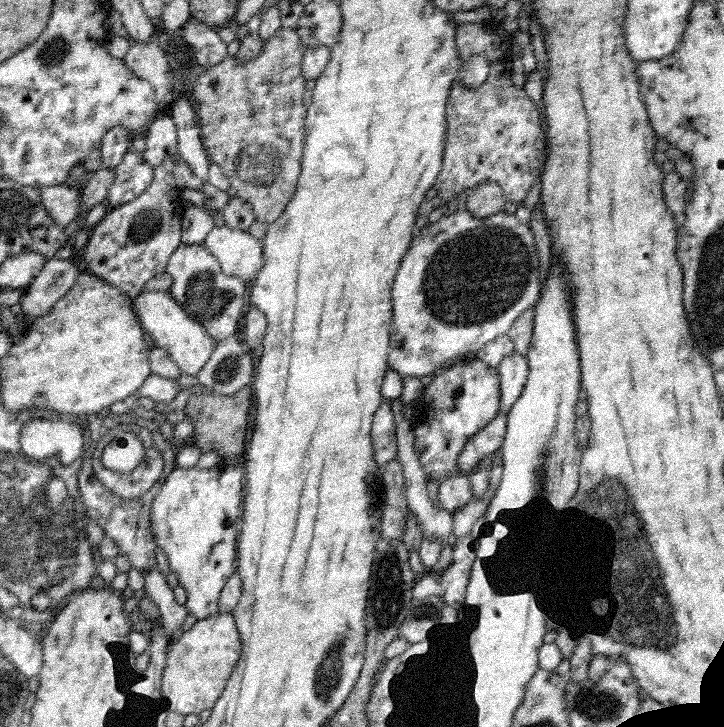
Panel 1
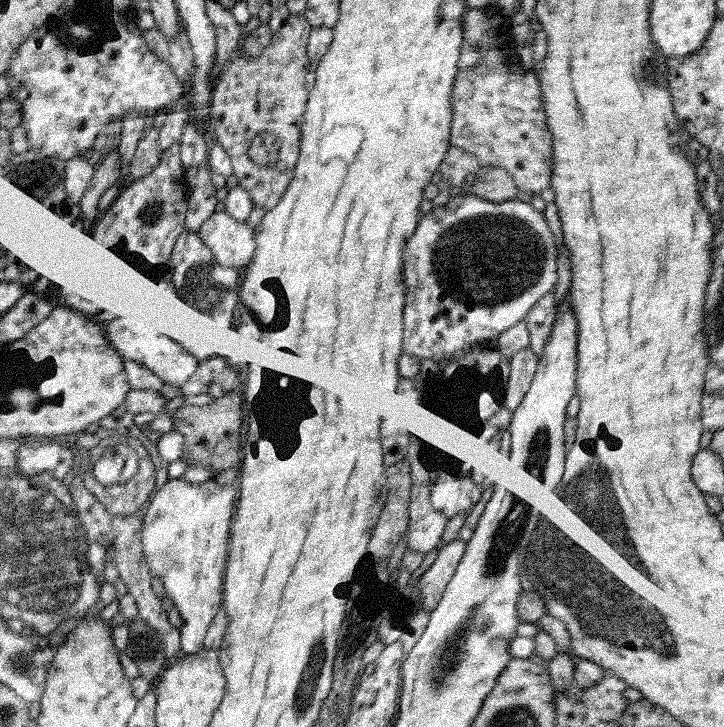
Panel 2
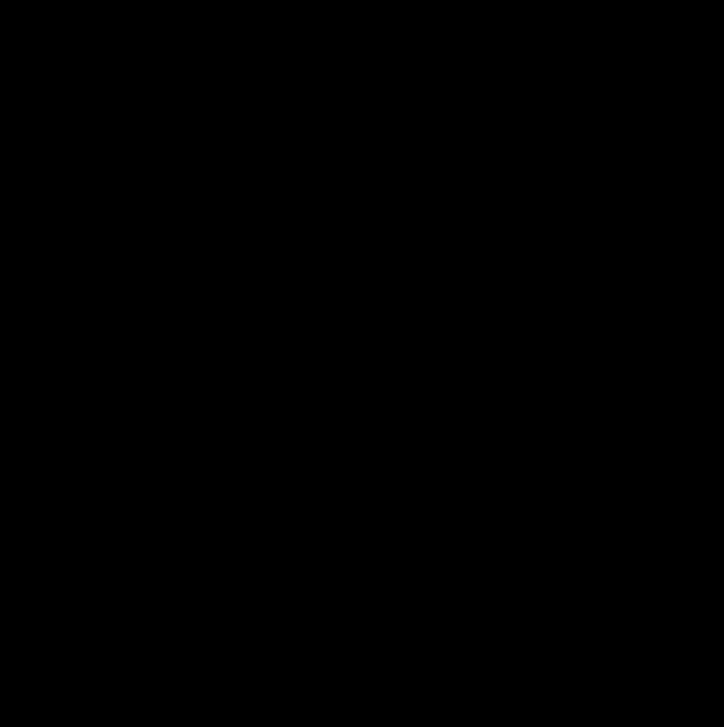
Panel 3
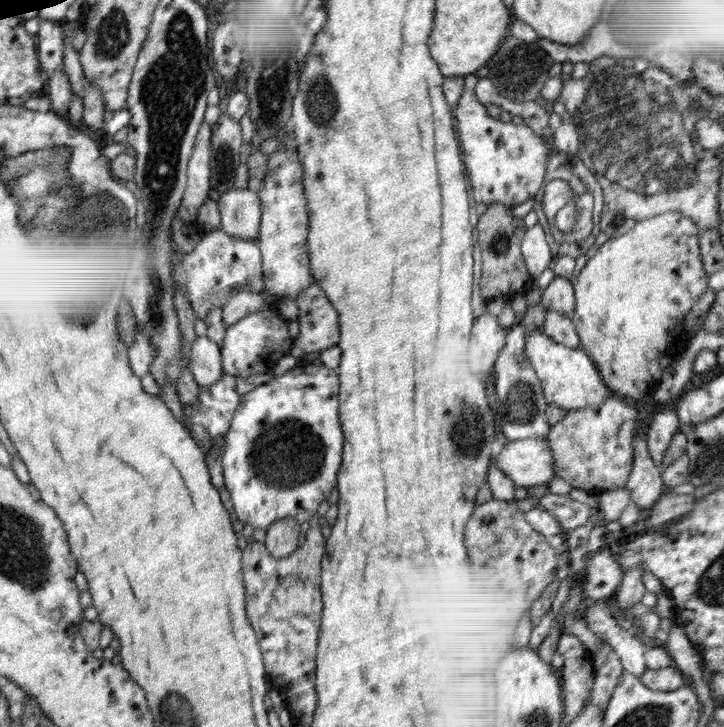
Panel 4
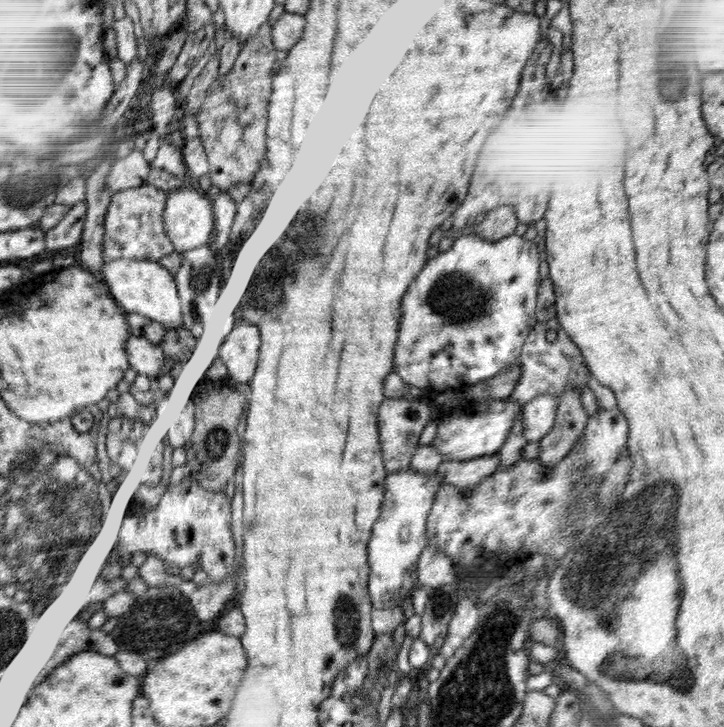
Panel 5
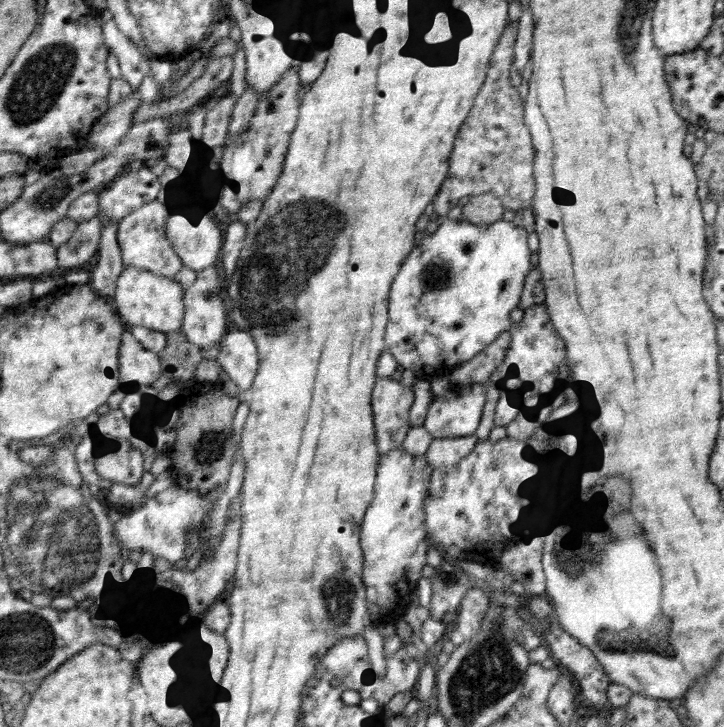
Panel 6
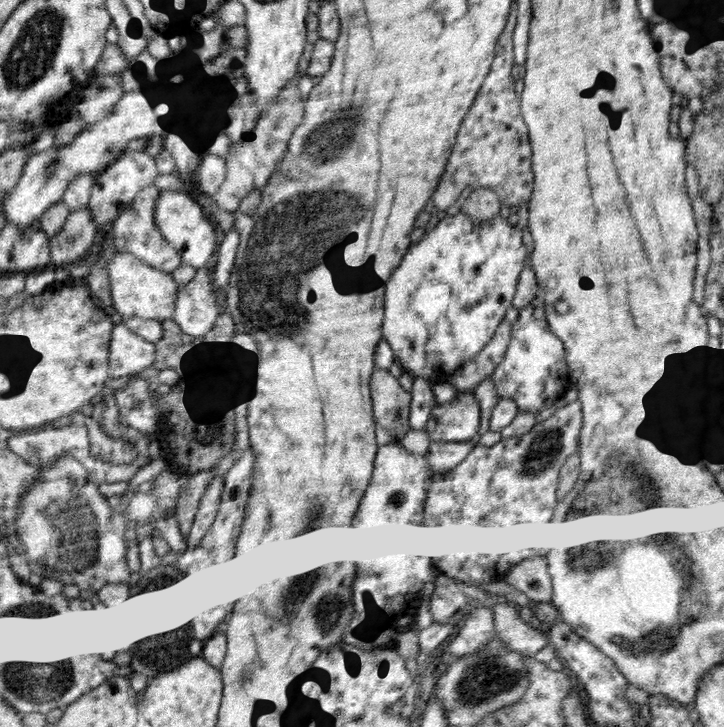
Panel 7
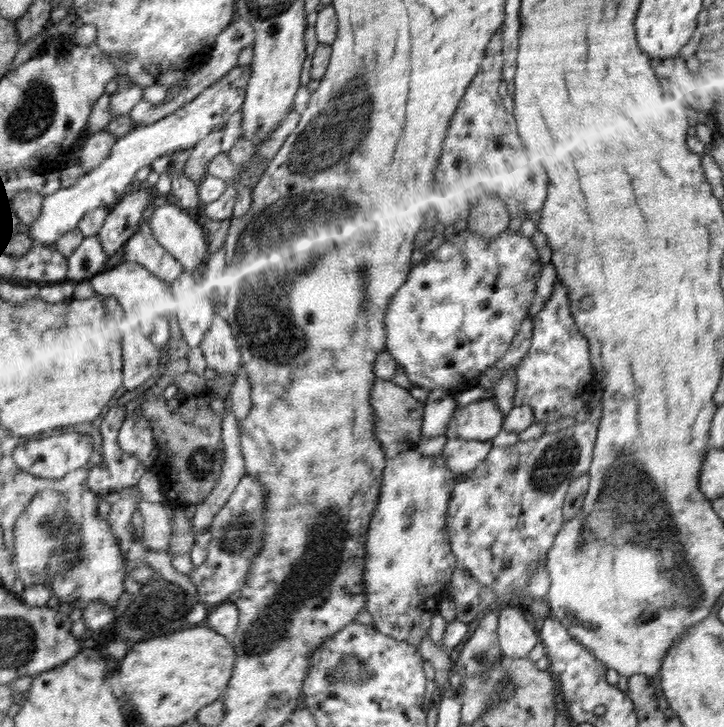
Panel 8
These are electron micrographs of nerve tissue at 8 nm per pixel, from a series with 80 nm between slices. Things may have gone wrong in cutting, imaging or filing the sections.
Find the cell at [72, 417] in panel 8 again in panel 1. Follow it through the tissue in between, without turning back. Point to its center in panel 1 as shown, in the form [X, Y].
[87, 354]

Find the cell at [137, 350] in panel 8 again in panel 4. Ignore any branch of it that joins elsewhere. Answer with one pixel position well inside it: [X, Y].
[560, 294]

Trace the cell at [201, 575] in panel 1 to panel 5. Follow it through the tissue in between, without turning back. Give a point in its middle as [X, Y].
[190, 525]

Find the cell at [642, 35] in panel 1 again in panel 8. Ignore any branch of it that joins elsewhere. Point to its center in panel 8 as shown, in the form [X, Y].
[668, 17]

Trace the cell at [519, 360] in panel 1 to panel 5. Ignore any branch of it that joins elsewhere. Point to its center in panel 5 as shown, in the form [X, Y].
[540, 415]

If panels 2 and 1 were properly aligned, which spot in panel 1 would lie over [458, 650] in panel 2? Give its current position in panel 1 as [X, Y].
[490, 660]

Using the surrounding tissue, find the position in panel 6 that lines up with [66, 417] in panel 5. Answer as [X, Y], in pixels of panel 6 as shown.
[48, 434]

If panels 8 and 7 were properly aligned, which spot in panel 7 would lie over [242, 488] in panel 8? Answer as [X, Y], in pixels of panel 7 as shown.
[247, 450]

